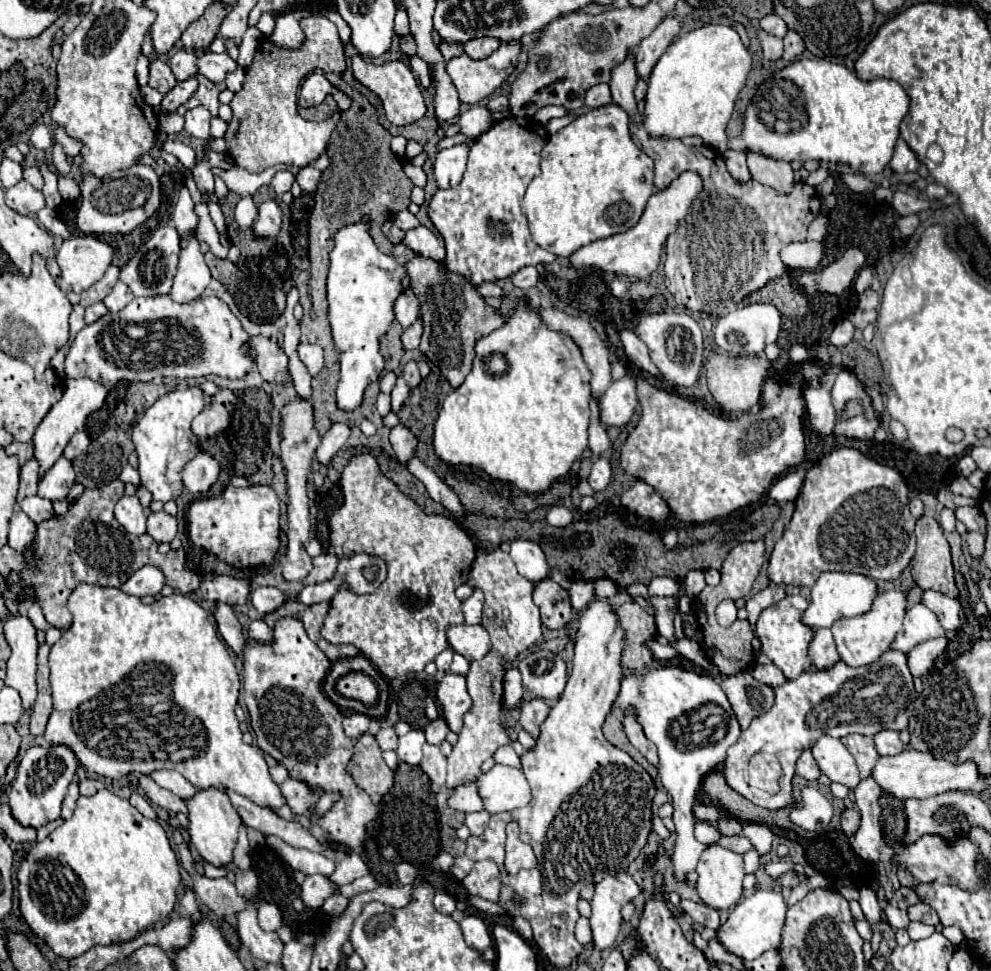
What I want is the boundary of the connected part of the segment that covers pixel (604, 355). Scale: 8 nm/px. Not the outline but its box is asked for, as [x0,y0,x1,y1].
[533,308,613,402]

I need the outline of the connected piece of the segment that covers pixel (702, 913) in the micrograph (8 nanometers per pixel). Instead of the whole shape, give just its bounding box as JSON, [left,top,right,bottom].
[665,898,719,930]

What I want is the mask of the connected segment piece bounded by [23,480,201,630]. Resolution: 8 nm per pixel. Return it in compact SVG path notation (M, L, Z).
M113 480L99 490L85 490L65 516L51 516L49 520L39 524L35 550L41 556L41 562L37 570L33 570L33 574L29 574L27 578L23 576L23 580L27 586L25 590L35 596L45 620L53 628L69 628L71 622L67 622L67 598L79 584L85 582L121 588L121 584L125 584L125 580L129 580L129 576L133 576L133 572L137 572L145 564L157 566L165 574L167 584L181 594L193 594L199 588L199 576L185 566L183 548L159 554L155 548L155 540L149 534L143 534L139 538L121 528L121 524L113 516L113 508L123 496L123 488L125 484L121 480Z

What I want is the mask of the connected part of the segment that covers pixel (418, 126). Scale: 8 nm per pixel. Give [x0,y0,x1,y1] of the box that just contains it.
[387,90,437,146]

